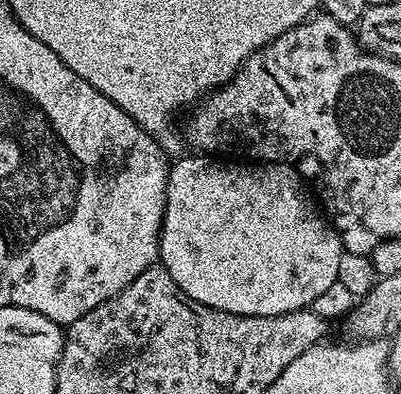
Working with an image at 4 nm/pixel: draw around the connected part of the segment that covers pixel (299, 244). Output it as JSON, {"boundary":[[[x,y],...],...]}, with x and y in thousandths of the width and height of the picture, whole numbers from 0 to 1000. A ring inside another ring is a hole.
{"boundary":[[[516,388],[474,391],[424,416],[416,439],[416,528],[406,543],[406,589],[397,596],[401,675],[421,693],[421,703],[431,703],[431,713],[441,713],[441,723],[464,749],[481,754],[481,764],[501,764],[501,774],[544,789],[569,789],[594,799],[698,799],[773,782],[776,769],[791,764],[798,744],[810,744],[820,723],[843,716],[843,673],[858,642],[855,617],[845,607],[845,594],[835,589],[835,579],[808,553],[798,528],[781,513],[778,497],[763,482],[756,487],[746,477],[751,457],[746,437],[733,424],[723,424],[716,414],[653,409],[544,414],[536,406],[544,401]]]}

